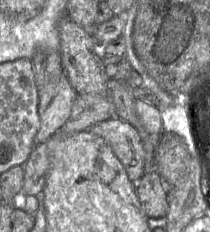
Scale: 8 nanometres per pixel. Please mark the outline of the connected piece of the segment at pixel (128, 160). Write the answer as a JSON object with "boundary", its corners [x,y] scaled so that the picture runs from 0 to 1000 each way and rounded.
{"boundary":[[[543,504],[452,534],[429,565],[519,621],[619,780],[657,784],[686,750],[690,651],[652,560],[600,522]]]}

